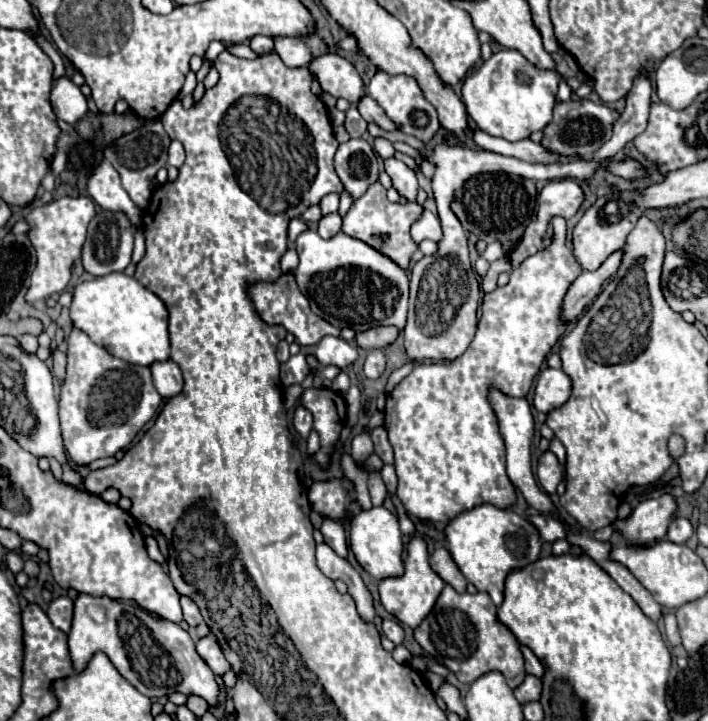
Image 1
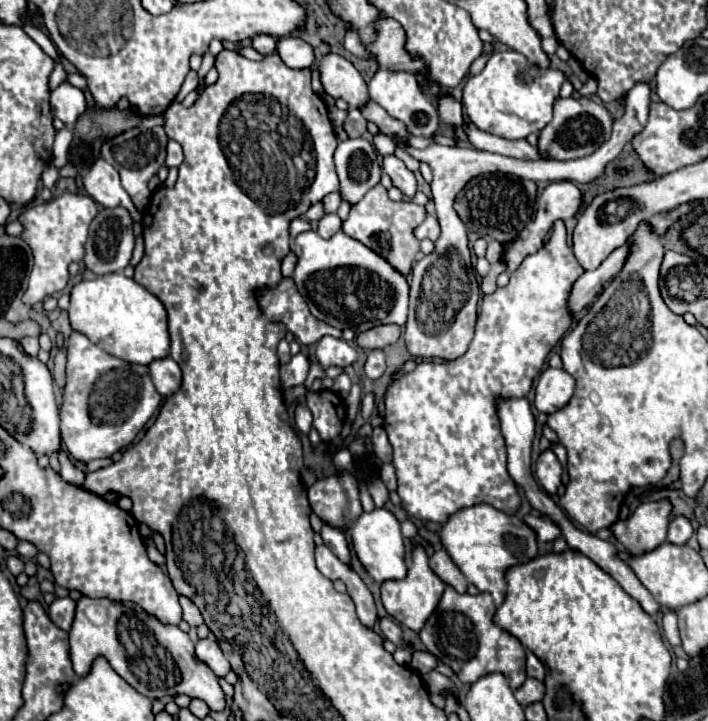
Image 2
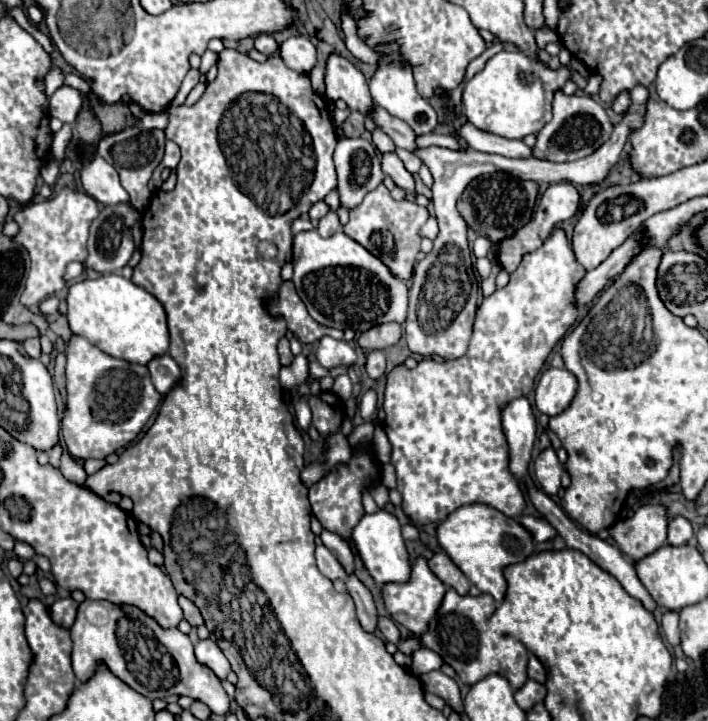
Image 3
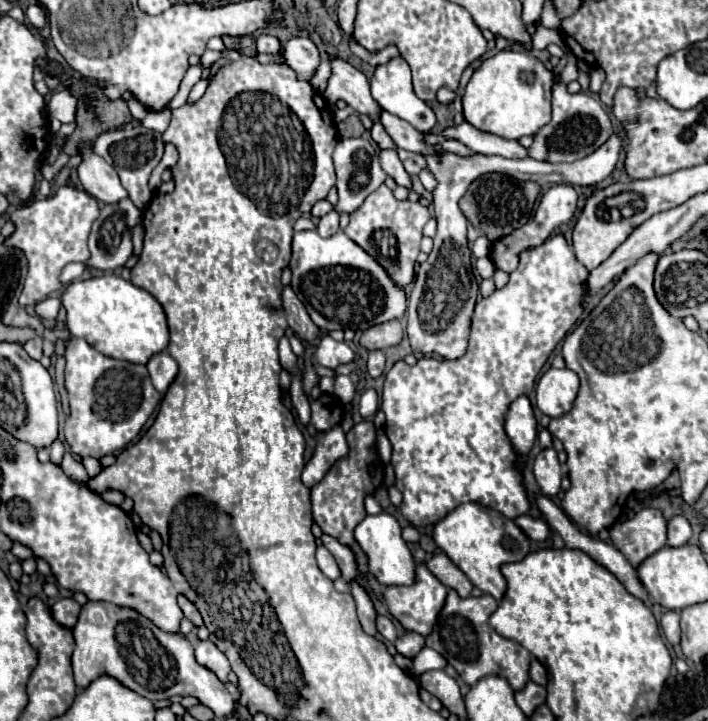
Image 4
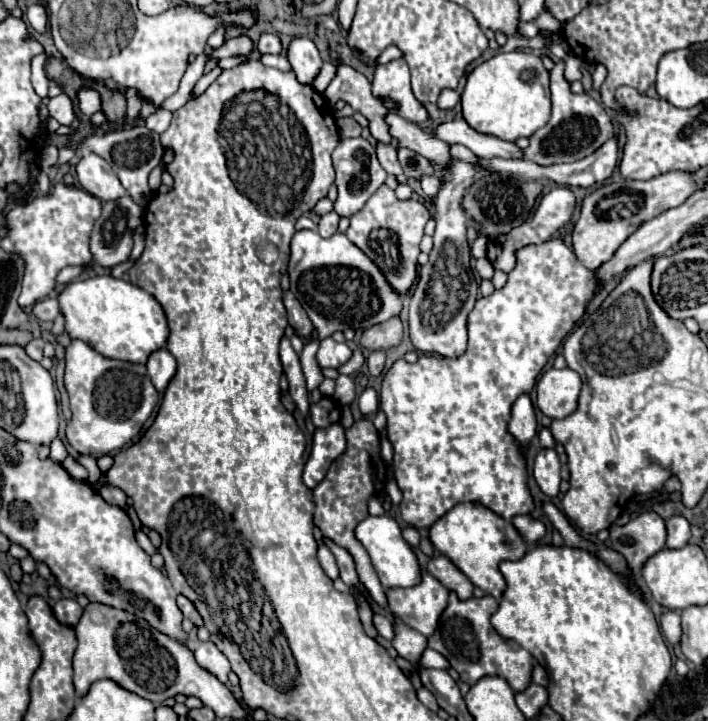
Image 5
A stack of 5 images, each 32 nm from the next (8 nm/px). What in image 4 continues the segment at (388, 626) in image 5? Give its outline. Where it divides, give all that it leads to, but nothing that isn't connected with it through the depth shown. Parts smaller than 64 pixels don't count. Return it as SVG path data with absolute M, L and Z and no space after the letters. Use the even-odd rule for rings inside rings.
M376 616L376 628L378 628L378 632L380 632L386 640L390 640L390 642L394 642L396 636L398 636L394 622L392 622L390 618L386 618L386 616Z

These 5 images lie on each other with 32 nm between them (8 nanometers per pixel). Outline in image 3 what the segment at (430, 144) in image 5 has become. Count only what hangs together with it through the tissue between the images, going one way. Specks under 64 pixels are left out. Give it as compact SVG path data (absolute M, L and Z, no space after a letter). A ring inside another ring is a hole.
M376 106L374 112L368 112L366 116L370 116L392 140L398 148L404 148L404 150L416 150L416 134L414 130L404 122L404 120L398 120L396 116L390 116L384 108Z

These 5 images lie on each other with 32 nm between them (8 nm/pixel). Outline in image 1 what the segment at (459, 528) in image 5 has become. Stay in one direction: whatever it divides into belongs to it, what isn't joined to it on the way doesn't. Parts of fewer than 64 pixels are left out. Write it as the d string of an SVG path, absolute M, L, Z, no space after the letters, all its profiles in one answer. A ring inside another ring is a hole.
M480 504L478 508L454 516L444 528L444 540L466 580L478 590L488 592L496 606L504 600L504 582L510 570L536 562L542 546L538 530L524 516L518 516L512 510L500 510L492 504Z

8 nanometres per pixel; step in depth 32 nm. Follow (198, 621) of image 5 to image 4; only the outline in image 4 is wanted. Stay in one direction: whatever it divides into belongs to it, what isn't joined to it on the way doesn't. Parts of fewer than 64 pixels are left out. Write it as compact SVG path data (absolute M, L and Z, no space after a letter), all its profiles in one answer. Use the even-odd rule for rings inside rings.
M178 596L178 606L184 612L184 616L194 624L194 626L202 626L202 616L196 610L196 606L186 598L186 596Z

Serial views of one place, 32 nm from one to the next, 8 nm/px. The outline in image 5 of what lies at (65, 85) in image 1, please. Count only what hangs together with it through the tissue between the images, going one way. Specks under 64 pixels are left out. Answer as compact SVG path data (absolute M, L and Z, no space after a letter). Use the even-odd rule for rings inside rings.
M66 94L50 98L48 100L48 110L50 110L50 116L54 120L58 120L60 124L64 124L64 126L70 126L74 116L76 116L74 114L74 104L72 104L72 100Z

